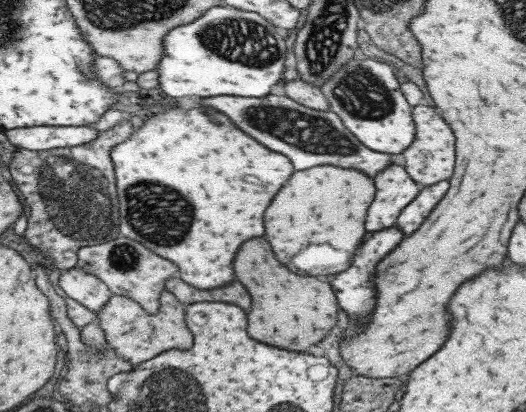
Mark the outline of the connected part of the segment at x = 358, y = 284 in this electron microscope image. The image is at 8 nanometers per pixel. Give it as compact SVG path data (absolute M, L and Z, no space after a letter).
M384 228L380 232L366 232L362 236L362 242L356 248L356 254L352 256L350 266L340 272L340 274L332 274L332 276L324 276L324 280L332 286L332 292L336 296L336 302L342 310L346 310L346 314L350 318L354 318L356 322L366 320L368 310L374 308L374 292L372 292L372 272L374 266L382 260L382 256L386 256L398 242L402 240L402 232L398 228Z

